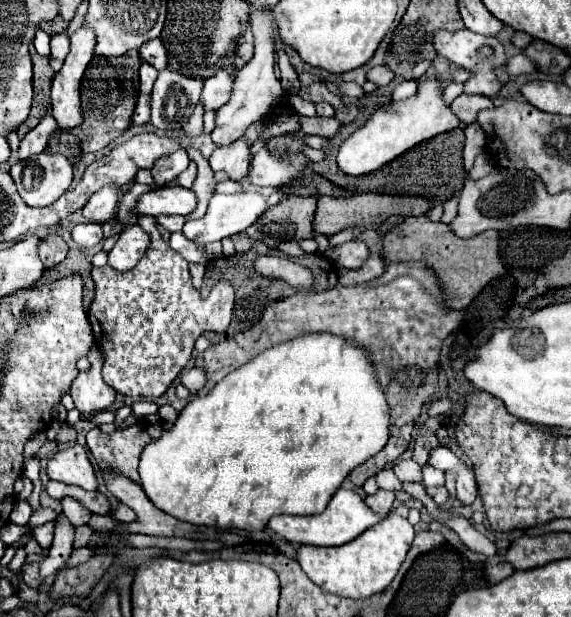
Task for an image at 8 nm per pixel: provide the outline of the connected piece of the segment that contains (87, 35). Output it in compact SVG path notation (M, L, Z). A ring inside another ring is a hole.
M81 28L71 36L71 52L65 58L63 68L55 74L51 88L53 118L59 130L71 130L83 124L79 86L87 64L93 58L95 36L91 30Z

